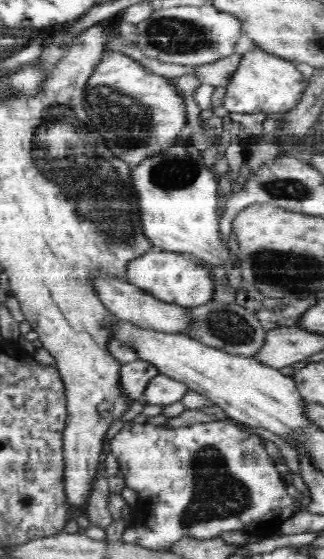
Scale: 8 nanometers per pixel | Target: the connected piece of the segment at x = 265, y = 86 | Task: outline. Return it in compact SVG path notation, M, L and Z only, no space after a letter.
M257 46L254 50L240 54L240 62L229 75L228 84L225 86L227 93L223 98L223 106L228 113L265 112L285 115L301 100L307 83L308 80L304 80L292 60Z

